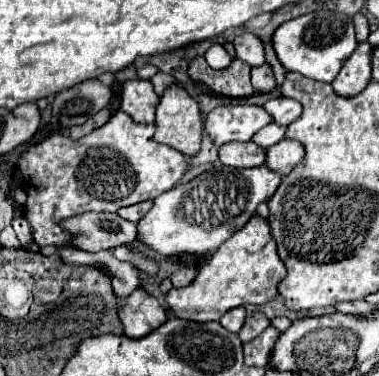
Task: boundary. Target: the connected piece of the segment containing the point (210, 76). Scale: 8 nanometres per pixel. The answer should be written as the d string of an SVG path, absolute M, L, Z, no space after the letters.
M197 56L189 64L191 80L201 82L201 84L209 86L215 94L229 96L229 98L245 98L245 96L253 94L251 82L249 82L249 70L251 70L251 66L247 66L245 62L239 62L239 60L233 60L223 70L213 70L207 66L203 56Z

